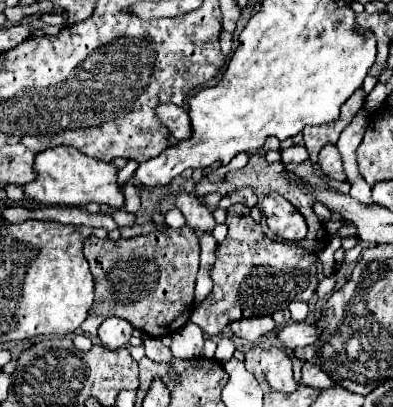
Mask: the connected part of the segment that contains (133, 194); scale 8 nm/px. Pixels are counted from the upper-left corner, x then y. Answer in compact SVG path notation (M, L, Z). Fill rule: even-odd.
M121 187L125 193L125 209L129 213L137 213L141 209L141 201L139 201L139 189L135 187Z

